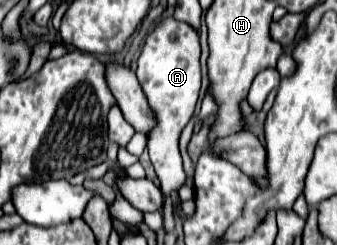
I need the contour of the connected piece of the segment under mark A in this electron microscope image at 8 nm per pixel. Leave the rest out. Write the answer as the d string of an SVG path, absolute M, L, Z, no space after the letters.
M169 17L157 22L157 26L147 34L145 44L141 48L141 56L137 60L137 80L141 82L143 94L155 116L155 126L147 134L147 150L161 182L161 190L165 194L179 190L185 184L179 136L193 116L201 90L199 54L199 32L193 30L193 26Z

